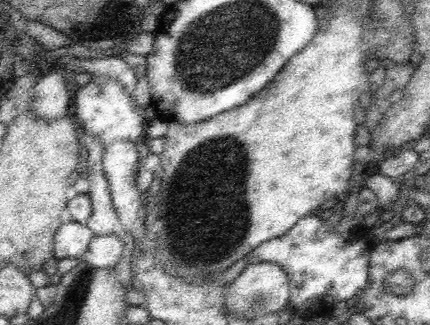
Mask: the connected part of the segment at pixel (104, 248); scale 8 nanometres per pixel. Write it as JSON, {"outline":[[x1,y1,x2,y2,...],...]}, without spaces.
{"outline":[[119,232,113,234,93,236,87,250,82,256,82,261,95,268,114,267,122,258,123,240,118,236]]}

